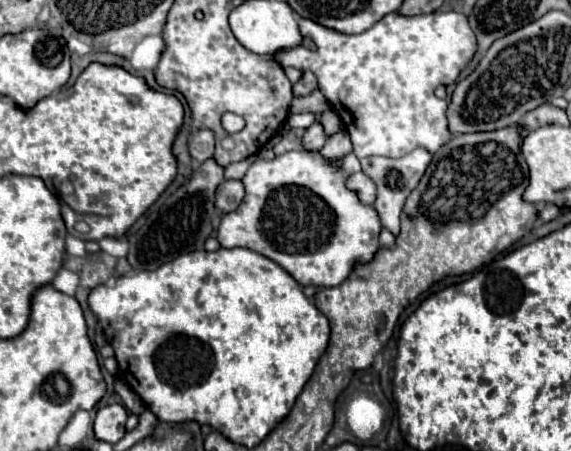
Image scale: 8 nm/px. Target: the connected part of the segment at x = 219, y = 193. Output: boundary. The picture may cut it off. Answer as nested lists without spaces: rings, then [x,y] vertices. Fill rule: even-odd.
[[[224,180],[216,190],[216,208],[224,214],[234,212],[244,198],[244,186],[238,180]]]

